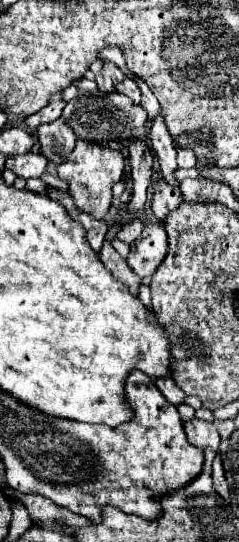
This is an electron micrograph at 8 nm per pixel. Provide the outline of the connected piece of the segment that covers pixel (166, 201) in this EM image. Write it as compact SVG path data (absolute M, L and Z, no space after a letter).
M159 182L155 186L155 194L153 194L153 204L151 204L151 210L153 214L159 218L159 222L163 224L167 214L171 210L177 210L181 206L183 198L181 198L181 192L177 186L169 186L167 182Z

